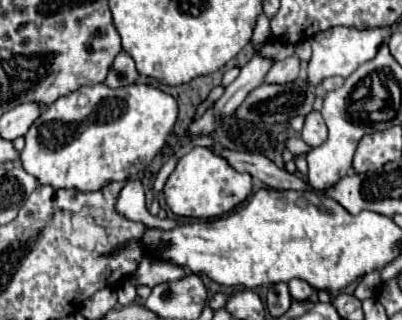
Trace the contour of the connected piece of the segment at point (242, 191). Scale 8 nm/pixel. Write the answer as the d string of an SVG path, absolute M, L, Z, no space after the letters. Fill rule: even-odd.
M193 148L185 154L163 188L167 206L173 214L185 218L217 218L237 208L251 194L251 176L241 174L227 164L221 156L215 156L209 148Z

